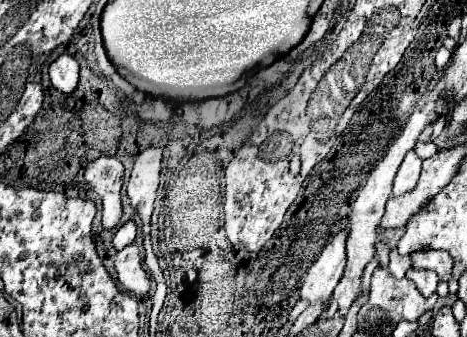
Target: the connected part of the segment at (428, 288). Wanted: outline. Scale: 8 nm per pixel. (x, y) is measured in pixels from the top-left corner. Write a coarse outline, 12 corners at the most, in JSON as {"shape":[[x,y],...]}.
{"shape":[[408,269],[424,297],[436,291],[438,275],[430,269]]}

